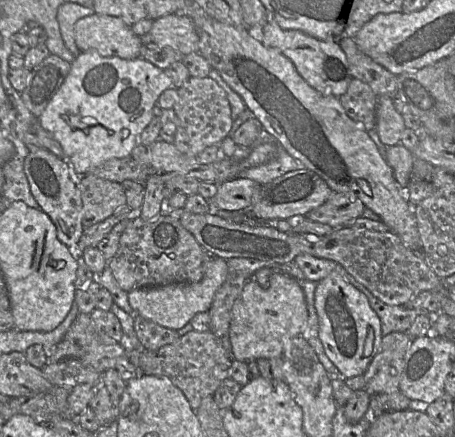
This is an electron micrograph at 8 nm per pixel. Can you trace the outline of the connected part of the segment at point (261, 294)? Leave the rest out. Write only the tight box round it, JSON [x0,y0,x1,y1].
[230,273,307,363]

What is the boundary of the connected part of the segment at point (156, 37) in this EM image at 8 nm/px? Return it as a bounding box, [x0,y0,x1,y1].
[141,14,199,56]

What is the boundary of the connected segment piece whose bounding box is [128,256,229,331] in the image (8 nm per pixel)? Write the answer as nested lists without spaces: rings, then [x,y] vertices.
[[[212,256],[207,262],[203,278],[199,282],[174,283],[164,286],[138,288],[128,292],[128,300],[136,314],[151,320],[163,327],[179,330],[200,312],[210,309],[216,291],[229,275],[227,261],[218,256]]]

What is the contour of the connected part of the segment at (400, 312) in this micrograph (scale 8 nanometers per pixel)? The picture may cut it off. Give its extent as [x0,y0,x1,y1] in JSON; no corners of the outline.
[366,291,437,337]

